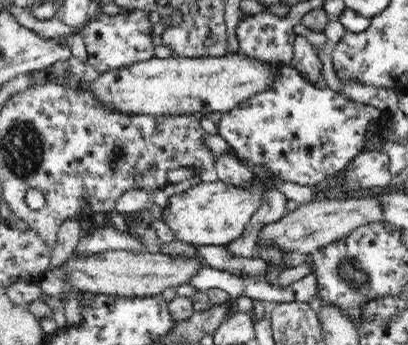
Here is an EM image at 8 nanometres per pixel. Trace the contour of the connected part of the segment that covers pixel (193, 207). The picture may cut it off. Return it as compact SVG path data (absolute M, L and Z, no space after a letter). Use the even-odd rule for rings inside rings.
M254 178L245 187L234 186L220 180L213 183L201 182L186 192L172 196L161 211L163 220L177 238L193 245L228 245L240 238L246 224L264 200L266 190L271 188L267 179Z

